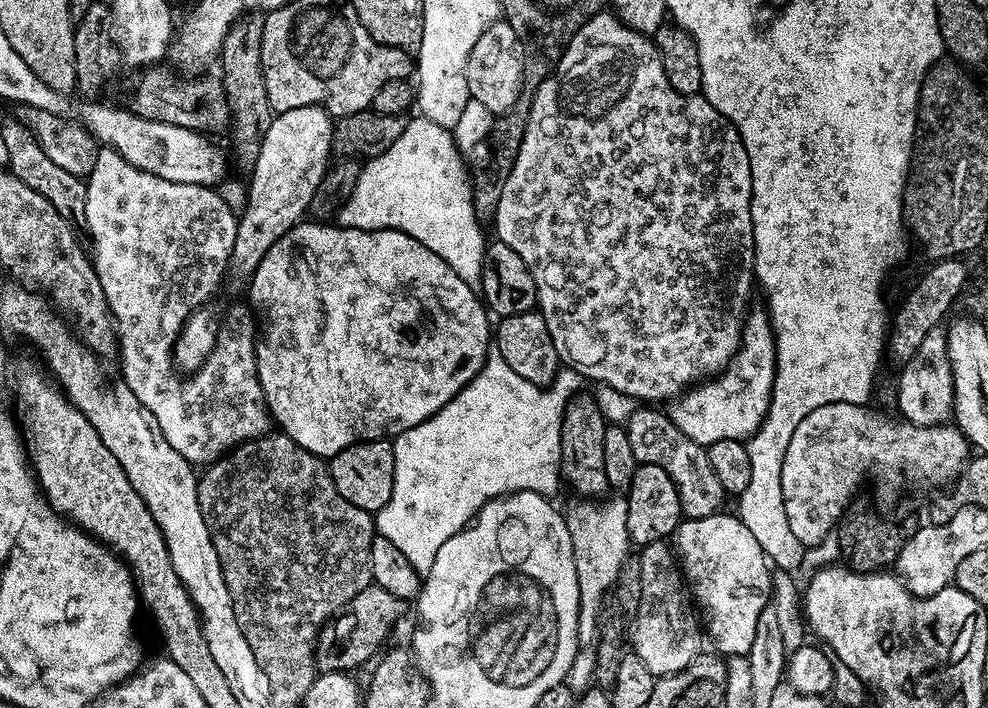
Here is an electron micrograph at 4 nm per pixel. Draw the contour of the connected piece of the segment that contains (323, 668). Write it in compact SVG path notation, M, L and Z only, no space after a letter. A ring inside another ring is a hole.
M368 584L366 590L362 590L352 600L347 610L341 611L339 615L328 621L322 631L316 649L316 663L320 672L348 672L360 668L384 643L388 640L388 635L396 628L396 623L400 620L406 608L405 601L394 598L390 590L382 590L382 586Z

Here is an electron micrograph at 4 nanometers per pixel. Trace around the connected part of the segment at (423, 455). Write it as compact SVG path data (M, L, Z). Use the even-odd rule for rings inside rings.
M503 354L489 355L480 373L449 404L426 422L399 432L392 440L394 490L390 502L375 513L377 533L390 538L410 558L414 570L427 574L430 566L434 566L434 558L438 558L438 550L454 534L468 527L486 502L511 492L537 492L555 497L555 492L562 488L560 443L564 411L568 401L581 391L580 383L582 377L576 370L557 372L550 386L526 382L522 374L508 365Z

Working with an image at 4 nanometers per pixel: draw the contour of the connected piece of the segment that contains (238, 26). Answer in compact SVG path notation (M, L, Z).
M248 14L236 21L224 39L222 61L224 72L222 79L228 94L228 105L232 108L230 133L232 144L236 147L236 160L250 170L258 158L258 150L262 146L262 138L266 138L266 130L270 130L270 122L274 115L272 104L268 101L268 91L264 85L262 70L262 30L264 16Z

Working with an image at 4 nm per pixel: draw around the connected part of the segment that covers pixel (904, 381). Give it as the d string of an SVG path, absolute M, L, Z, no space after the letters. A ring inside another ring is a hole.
M940 330L930 333L903 368L900 389L896 392L896 400L900 403L899 415L911 424L923 428L934 428L938 424L949 423L954 416L954 391L949 346L945 333Z

